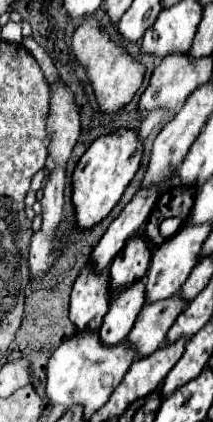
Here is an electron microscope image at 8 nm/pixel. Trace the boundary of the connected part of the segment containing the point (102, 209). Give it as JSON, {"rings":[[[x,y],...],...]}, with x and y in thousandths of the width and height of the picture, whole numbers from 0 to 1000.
{"rings":[[[559,303],[531,318],[465,322],[380,370],[343,412],[343,488],[362,498],[362,536],[427,540],[465,531],[559,479],[596,436],[653,403],[671,370],[671,332],[615,303]]]}

